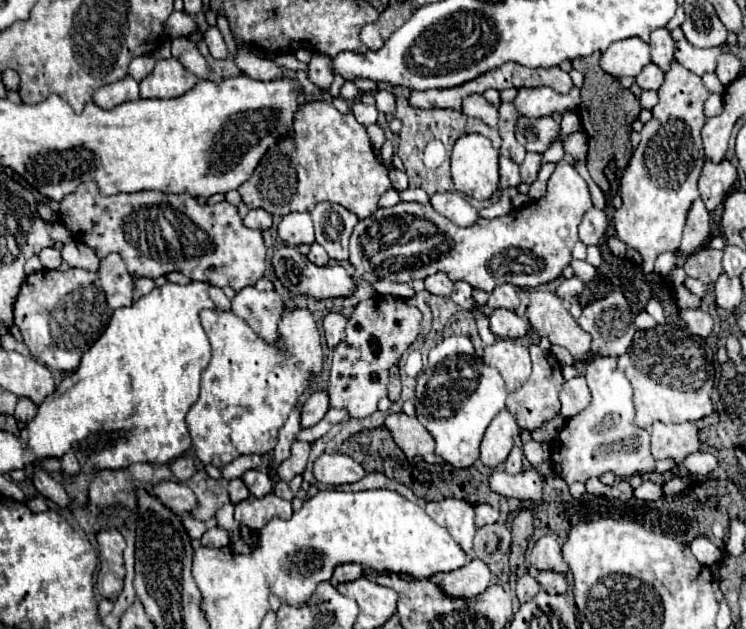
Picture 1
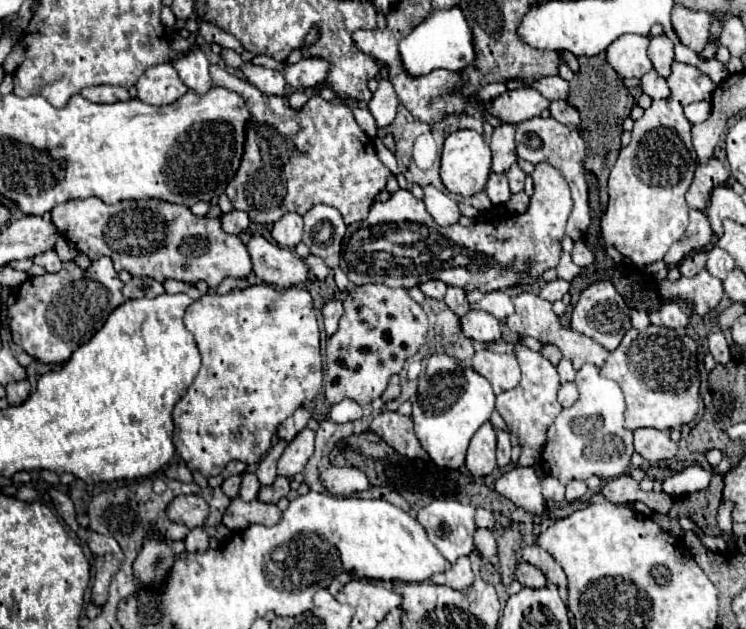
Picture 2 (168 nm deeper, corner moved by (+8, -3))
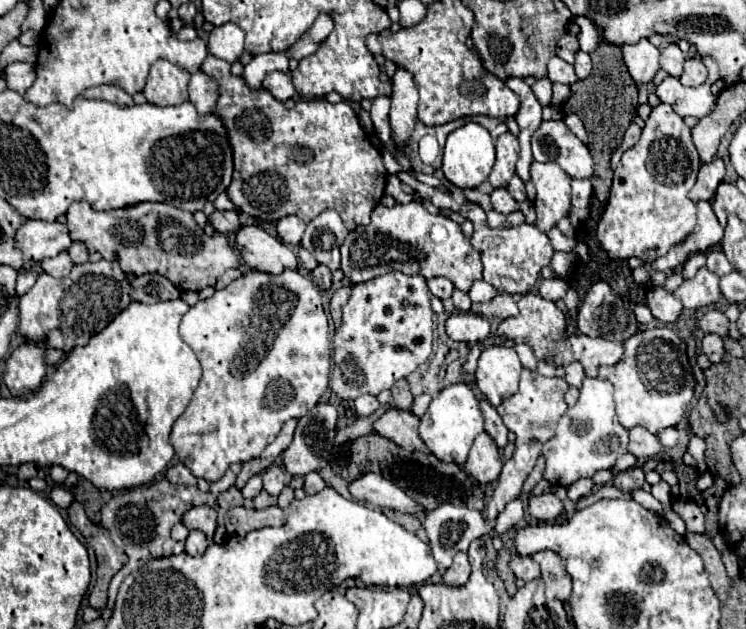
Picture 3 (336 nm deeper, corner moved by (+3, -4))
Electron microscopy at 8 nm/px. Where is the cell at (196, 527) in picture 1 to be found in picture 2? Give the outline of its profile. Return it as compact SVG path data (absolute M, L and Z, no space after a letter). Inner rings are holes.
M170 523L170 527L166 529L166 539L170 541L182 541L188 535L188 527L182 523Z

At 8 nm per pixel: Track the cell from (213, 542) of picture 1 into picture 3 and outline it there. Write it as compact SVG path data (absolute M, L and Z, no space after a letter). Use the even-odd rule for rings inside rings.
M197 530L189 532L187 542L185 542L185 552L187 552L187 554L191 554L191 556L201 556L201 554L207 550L207 546L209 546L209 542L207 542L207 538L205 538L201 532L197 532Z

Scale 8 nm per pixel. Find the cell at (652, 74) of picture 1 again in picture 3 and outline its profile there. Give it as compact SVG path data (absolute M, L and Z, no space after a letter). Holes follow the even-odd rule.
M709 56L703 57L702 61L708 69L707 82L703 86L689 88L689 86L683 86L677 78L669 76L655 90L659 100L671 104L671 108L683 118L685 116L703 118L715 106L717 98L711 94L711 86L720 79L719 68L715 60Z

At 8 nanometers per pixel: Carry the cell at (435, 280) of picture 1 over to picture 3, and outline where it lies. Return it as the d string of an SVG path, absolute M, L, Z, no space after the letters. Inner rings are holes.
M443 276L431 278L427 284L429 284L431 294L437 296L437 298L441 298L441 300L449 300L449 298L451 298L451 292L453 292L453 288L455 288L455 286L451 284L451 280L447 280L447 278L443 278Z

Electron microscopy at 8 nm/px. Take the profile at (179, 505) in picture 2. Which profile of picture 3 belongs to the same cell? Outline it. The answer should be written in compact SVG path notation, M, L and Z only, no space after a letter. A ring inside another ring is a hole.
M197 506L191 508L185 516L183 516L183 524L189 530L199 530L207 536L209 542L213 542L213 534L215 534L215 520L217 520L217 512L209 506Z

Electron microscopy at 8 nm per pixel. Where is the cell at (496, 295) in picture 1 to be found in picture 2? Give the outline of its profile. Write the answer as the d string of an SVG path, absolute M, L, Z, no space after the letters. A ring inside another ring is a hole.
M492 291L492 293L486 293L482 297L482 301L474 303L472 309L482 309L482 311L488 311L492 313L494 317L498 317L500 321L506 321L506 317L510 317L514 313L514 307L512 307L512 299L508 297L508 293L504 291Z

